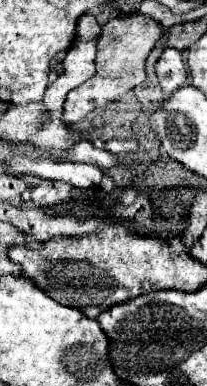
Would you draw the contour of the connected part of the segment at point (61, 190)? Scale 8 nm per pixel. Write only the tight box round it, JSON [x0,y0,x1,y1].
[31,179,73,205]

